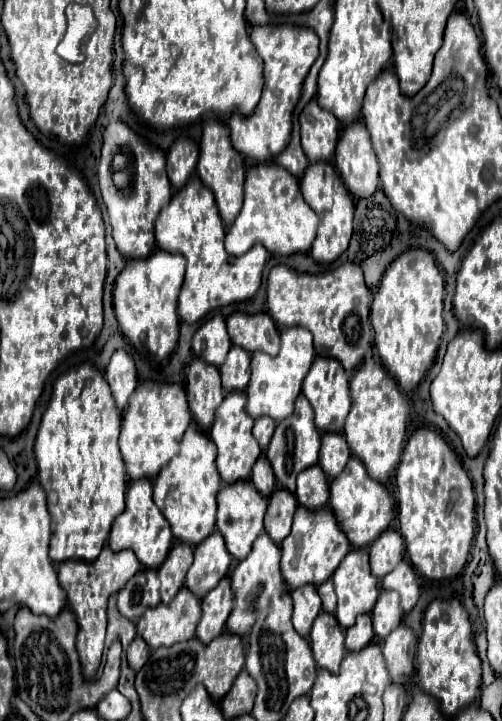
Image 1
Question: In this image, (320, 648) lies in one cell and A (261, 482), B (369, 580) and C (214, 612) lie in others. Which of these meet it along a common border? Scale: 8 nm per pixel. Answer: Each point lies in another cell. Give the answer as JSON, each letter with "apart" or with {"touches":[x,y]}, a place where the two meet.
{"A":"apart","B":{"touches":[338,622]},"C":"apart"}

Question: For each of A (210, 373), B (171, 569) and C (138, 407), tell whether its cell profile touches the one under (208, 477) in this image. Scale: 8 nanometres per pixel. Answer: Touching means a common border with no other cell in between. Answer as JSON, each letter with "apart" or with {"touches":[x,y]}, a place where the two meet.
{"A":{"touches":[199,429]},"B":{"touches":[185,542]},"C":{"touches":[176,454]}}

